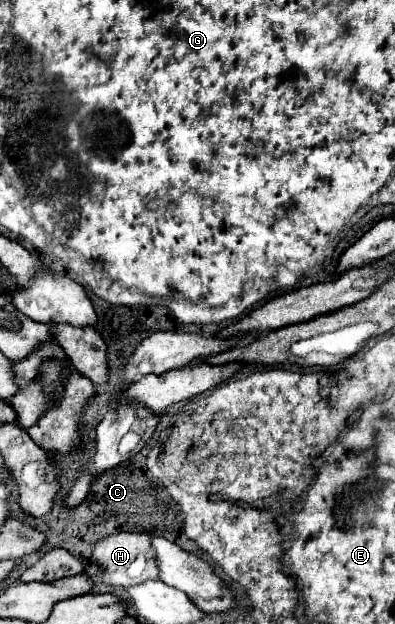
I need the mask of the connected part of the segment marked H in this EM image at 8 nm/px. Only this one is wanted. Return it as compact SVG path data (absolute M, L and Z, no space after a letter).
M117 532L117 534L97 538L93 542L93 552L89 556L89 562L95 562L99 566L99 582L105 586L117 588L117 586L141 584L145 580L157 580L155 554L149 544L149 534Z

